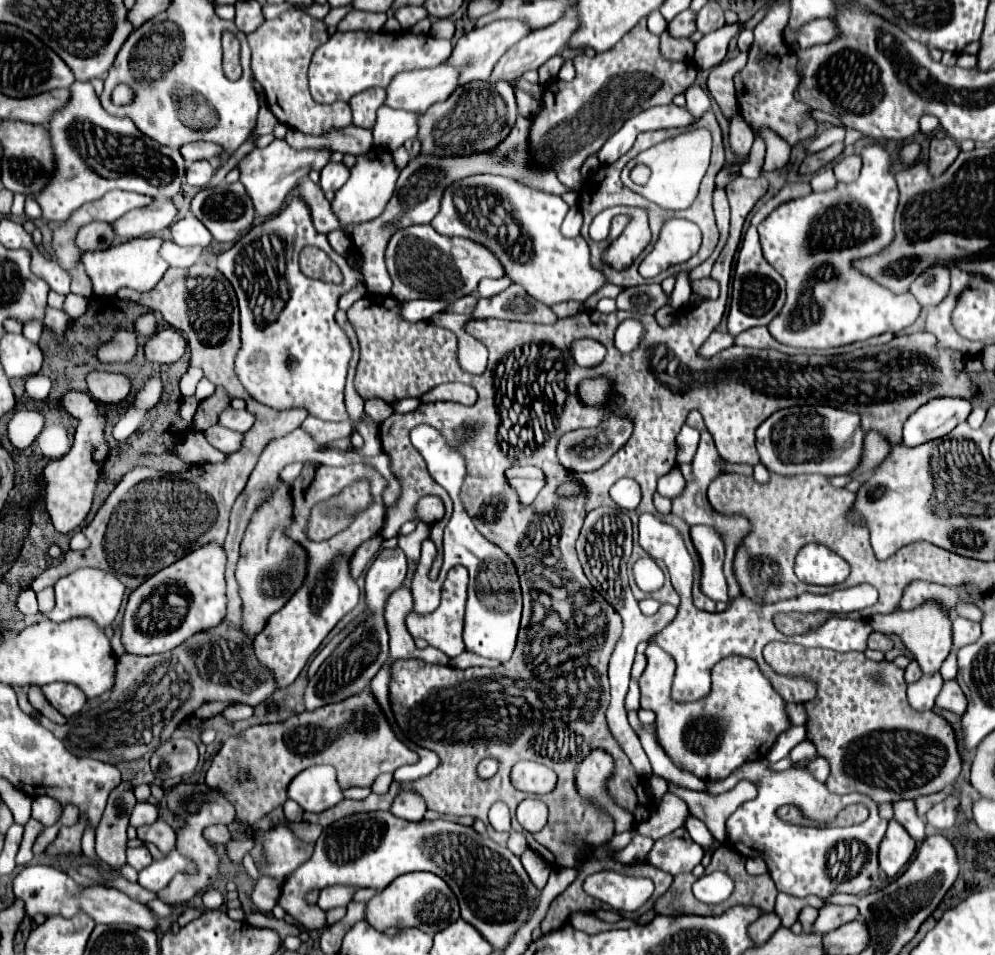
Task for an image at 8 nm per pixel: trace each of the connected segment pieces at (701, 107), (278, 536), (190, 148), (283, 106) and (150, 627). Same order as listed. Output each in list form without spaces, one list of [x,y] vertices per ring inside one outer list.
[[[691,86],[691,88],[685,92],[685,98],[687,98],[687,106],[685,106],[685,108],[687,108],[689,114],[695,116],[695,118],[703,116],[703,112],[707,112],[709,106],[711,106],[711,98],[709,98],[707,90],[701,88],[701,86]]]
[[[281,482],[273,498],[253,514],[243,536],[241,554],[235,568],[239,596],[243,600],[243,632],[247,632],[249,638],[255,638],[267,624],[267,618],[287,604],[291,594],[295,594],[299,584],[303,584],[303,574],[307,574],[307,552],[287,536],[289,524],[291,498],[287,484]]]
[[[191,142],[191,144],[183,144],[179,148],[179,152],[183,154],[183,158],[187,162],[195,162],[195,160],[213,160],[221,154],[221,148],[217,144],[209,144],[209,142]]]
[[[287,10],[275,20],[265,20],[249,36],[251,46],[251,70],[255,80],[263,86],[267,104],[277,120],[303,134],[319,136],[335,128],[351,124],[351,108],[347,102],[339,104],[317,104],[307,86],[307,68],[313,52],[329,40],[323,20],[317,20],[303,10]]]
[[[209,544],[193,550],[175,564],[145,580],[127,598],[121,622],[121,642],[127,654],[163,654],[193,634],[219,624],[225,616],[225,550]]]

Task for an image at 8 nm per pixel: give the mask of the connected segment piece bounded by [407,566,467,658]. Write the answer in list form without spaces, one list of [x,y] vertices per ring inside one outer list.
[[[455,566],[447,574],[443,588],[447,588],[447,592],[441,598],[441,606],[429,616],[417,616],[415,612],[411,612],[407,616],[407,628],[413,638],[423,638],[431,646],[443,650],[449,658],[455,658],[465,650],[461,634],[463,634],[463,614],[465,614],[465,602],[467,602],[467,570],[463,566]]]

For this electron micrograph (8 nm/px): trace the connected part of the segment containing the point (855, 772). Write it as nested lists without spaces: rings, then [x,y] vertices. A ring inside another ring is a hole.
[[[770,642],[767,644],[763,649],[763,657],[776,673],[790,677],[807,676],[808,679],[817,684],[817,695],[811,702],[805,702],[805,712],[807,712],[807,721],[805,723],[807,727],[806,739],[815,744],[817,754],[819,754],[821,758],[825,758],[825,760],[829,762],[829,766],[831,766],[831,774],[829,774],[829,778],[825,780],[825,784],[827,784],[827,788],[829,788],[831,792],[837,792],[837,794],[851,794],[851,792],[857,792],[857,794],[869,796],[869,798],[875,800],[875,802],[897,802],[897,800],[903,800],[903,798],[915,800],[915,798],[919,798],[919,796],[923,796],[923,794],[933,794],[933,792],[939,792],[939,790],[949,788],[949,786],[955,784],[955,780],[957,780],[957,776],[961,774],[961,768],[963,768],[963,760],[961,760],[959,750],[957,750],[955,732],[953,732],[951,724],[949,724],[943,716],[935,714],[933,710],[927,710],[927,712],[911,710],[911,706],[909,706],[909,702],[907,702],[907,694],[905,694],[907,682],[905,682],[905,678],[903,678],[903,674],[905,674],[903,668],[897,668],[897,666],[891,664],[891,662],[873,662],[873,660],[865,658],[863,652],[845,652],[845,654],[841,654],[841,652],[835,652],[835,650],[805,648],[801,645],[791,645],[791,643],[783,642]],[[871,674],[881,674],[881,676],[883,676],[883,684],[881,684],[881,682],[875,682],[875,680],[871,678]]]

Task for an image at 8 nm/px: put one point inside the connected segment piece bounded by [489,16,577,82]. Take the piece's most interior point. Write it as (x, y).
(528, 54)

